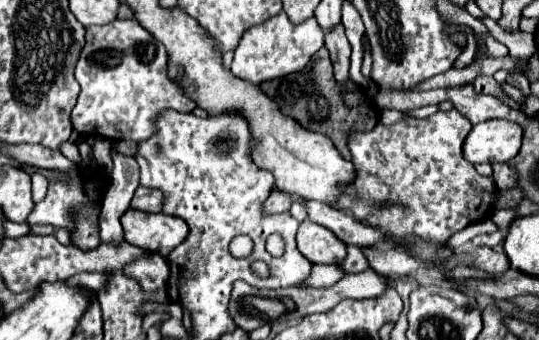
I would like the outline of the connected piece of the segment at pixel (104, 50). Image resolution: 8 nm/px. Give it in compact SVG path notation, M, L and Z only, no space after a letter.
M136 19L112 21L100 27L86 29L86 45L76 65L76 81L80 83L78 103L72 109L72 125L80 135L100 135L110 141L146 141L156 133L156 119L162 111L174 109L178 113L190 113L196 103L182 93L166 75L168 55L162 43L158 43Z

